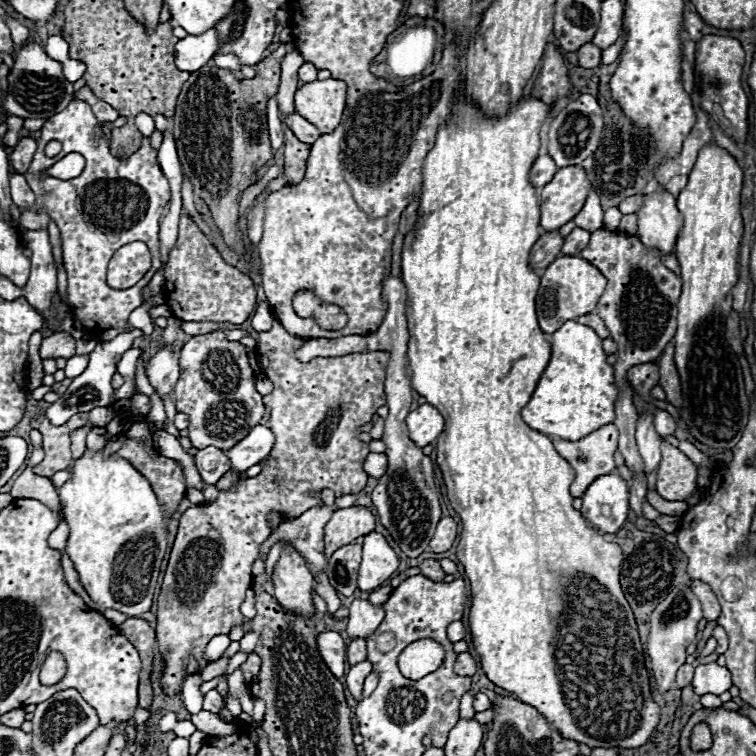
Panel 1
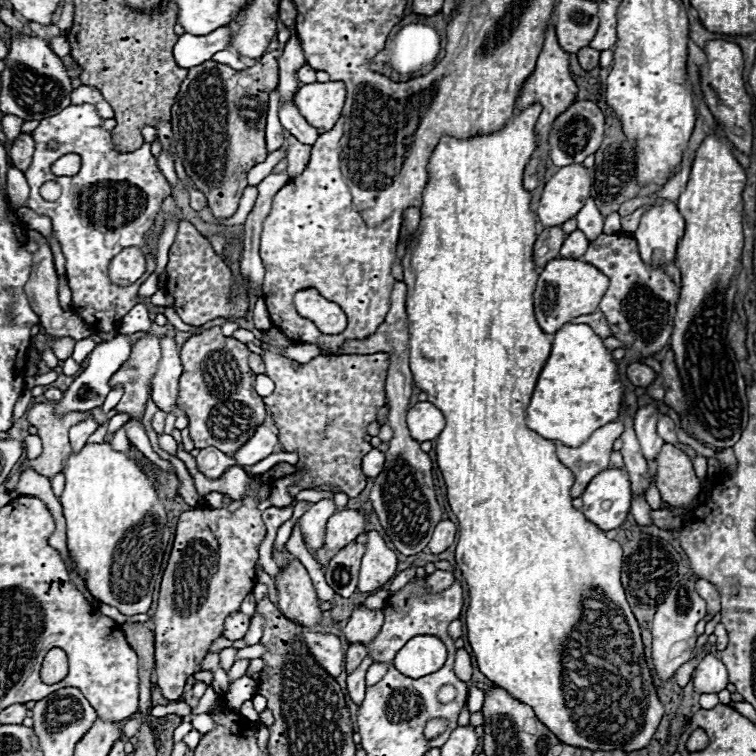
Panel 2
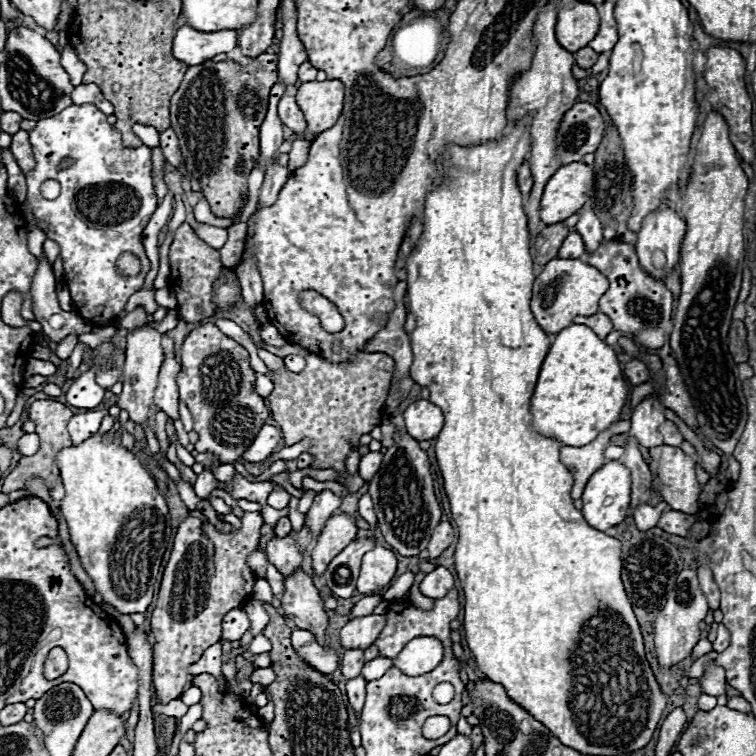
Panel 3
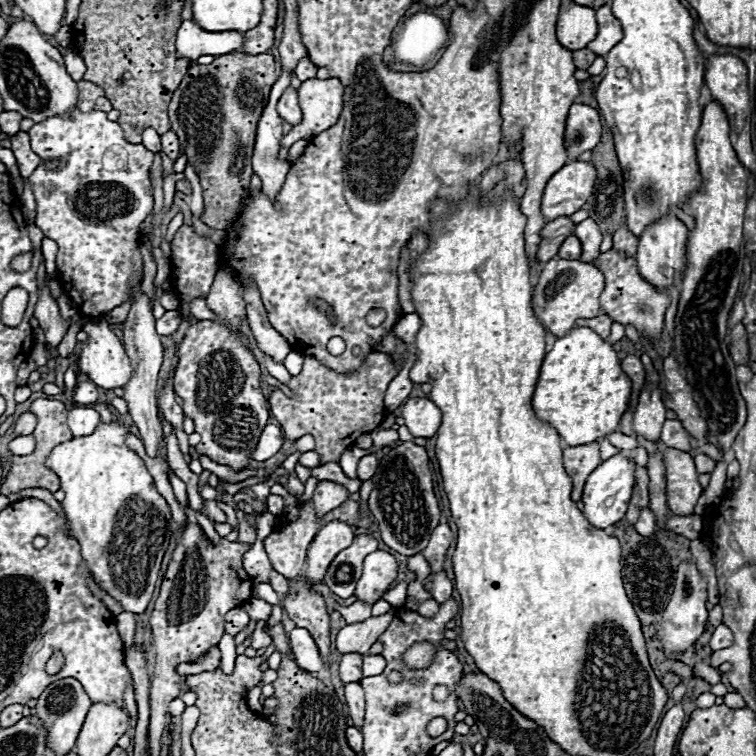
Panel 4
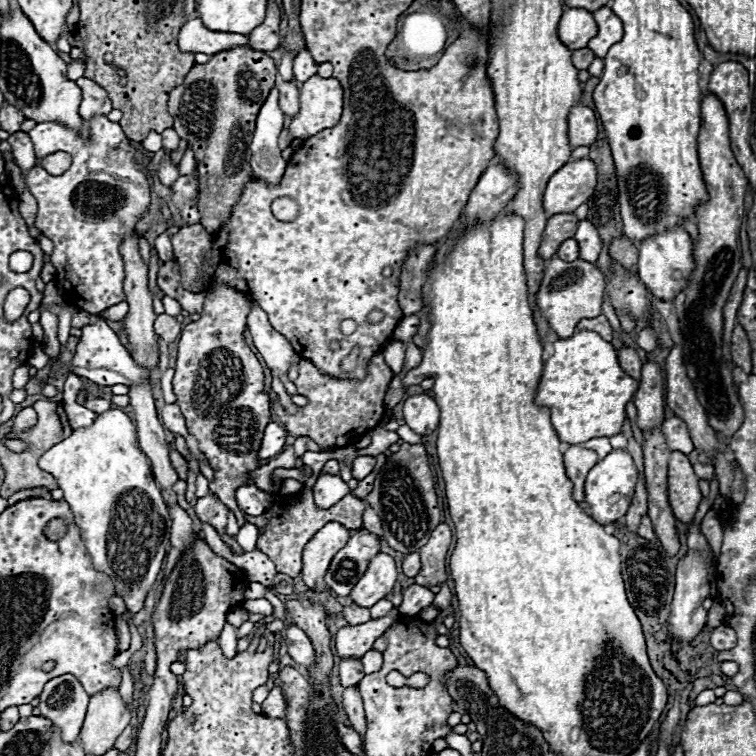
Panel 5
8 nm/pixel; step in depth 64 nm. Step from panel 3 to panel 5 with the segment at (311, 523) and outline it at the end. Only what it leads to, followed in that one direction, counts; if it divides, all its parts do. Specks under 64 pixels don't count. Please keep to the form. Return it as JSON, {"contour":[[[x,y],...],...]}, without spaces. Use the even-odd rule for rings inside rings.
{"contour":[[[322,474],[322,476],[318,476],[318,480],[314,484],[316,506],[324,508],[324,510],[330,508],[330,506],[334,506],[346,494],[350,494],[350,488],[348,488],[348,484],[340,476]]]}

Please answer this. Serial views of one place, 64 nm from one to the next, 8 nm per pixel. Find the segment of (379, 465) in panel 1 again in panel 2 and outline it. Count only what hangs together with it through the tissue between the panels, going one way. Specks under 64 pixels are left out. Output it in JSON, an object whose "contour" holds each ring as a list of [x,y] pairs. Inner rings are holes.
{"contour":[[[372,448],[362,460],[362,470],[368,478],[376,478],[382,472],[382,468],[384,468],[384,454],[380,450]]]}

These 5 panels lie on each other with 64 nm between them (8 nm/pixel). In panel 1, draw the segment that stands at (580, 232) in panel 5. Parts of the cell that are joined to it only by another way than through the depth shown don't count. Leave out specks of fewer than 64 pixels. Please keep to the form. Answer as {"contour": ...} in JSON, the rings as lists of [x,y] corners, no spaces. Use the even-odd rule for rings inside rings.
{"contour":[[[592,188],[588,194],[588,200],[584,204],[584,208],[574,216],[576,226],[586,228],[588,232],[594,232],[598,228],[602,228],[602,208],[600,208],[600,198],[596,194],[596,190]]]}

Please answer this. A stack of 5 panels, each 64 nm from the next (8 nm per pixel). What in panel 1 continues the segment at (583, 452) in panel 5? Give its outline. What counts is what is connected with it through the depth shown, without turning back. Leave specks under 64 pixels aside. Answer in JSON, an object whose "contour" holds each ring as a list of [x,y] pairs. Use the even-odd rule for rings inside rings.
{"contour":[[[606,424],[576,442],[558,436],[554,436],[552,442],[560,456],[576,470],[576,480],[570,486],[574,498],[580,498],[598,476],[610,474],[616,468],[614,456],[618,452],[618,428],[614,424]]]}

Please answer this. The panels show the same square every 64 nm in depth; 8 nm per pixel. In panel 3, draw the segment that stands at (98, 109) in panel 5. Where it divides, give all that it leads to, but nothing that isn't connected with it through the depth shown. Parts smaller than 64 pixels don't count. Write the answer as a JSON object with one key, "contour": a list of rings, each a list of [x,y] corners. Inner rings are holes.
{"contour":[[[80,84],[72,92],[72,102],[74,104],[94,104],[98,106],[106,116],[114,114],[114,106],[102,96],[100,88],[96,84]]]}

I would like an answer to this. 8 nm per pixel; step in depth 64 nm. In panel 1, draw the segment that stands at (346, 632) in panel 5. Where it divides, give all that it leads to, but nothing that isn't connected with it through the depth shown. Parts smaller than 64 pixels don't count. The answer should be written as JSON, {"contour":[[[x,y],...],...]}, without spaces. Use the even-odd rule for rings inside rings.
{"contour":[[[356,598],[350,606],[350,616],[348,616],[348,636],[370,636],[378,624],[384,620],[384,608],[374,606],[368,600]]]}

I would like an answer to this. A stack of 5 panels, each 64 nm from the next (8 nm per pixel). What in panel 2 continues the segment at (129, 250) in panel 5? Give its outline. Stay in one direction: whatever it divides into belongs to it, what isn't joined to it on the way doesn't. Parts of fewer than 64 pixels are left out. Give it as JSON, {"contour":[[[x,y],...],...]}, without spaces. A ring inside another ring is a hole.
{"contour":[[[146,334],[144,338],[134,342],[128,368],[120,368],[110,378],[112,386],[116,384],[124,386],[124,396],[116,404],[114,410],[126,412],[132,418],[144,416],[144,406],[148,400],[148,386],[150,386],[150,380],[154,378],[158,360],[160,360],[160,338],[158,336]]]}

